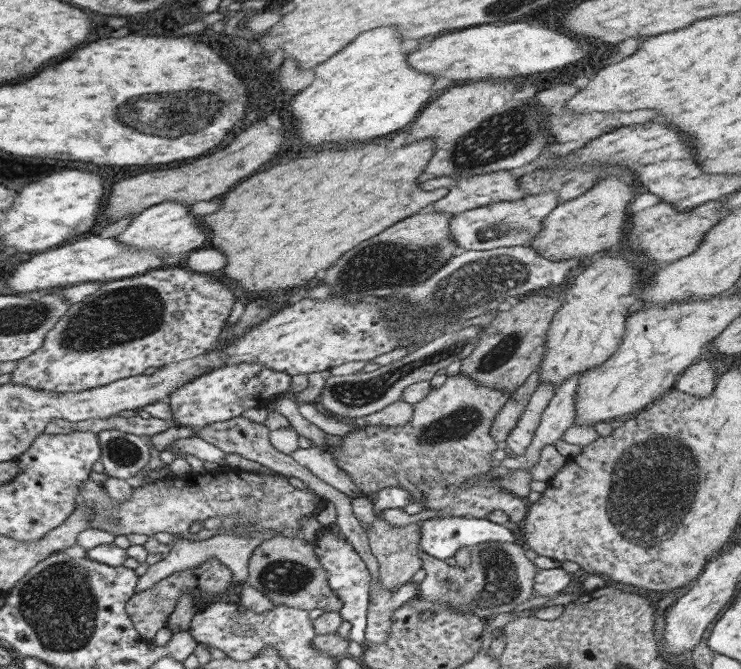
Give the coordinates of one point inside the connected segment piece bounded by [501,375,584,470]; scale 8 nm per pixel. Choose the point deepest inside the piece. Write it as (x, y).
(558, 416)

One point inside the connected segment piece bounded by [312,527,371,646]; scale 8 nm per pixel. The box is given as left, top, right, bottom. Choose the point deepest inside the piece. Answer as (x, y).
(348, 576)

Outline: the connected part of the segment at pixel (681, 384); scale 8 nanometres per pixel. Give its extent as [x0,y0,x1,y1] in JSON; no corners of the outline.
[673,360,716,398]

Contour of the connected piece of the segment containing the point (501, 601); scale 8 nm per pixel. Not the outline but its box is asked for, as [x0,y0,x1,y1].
[417,543,540,618]

